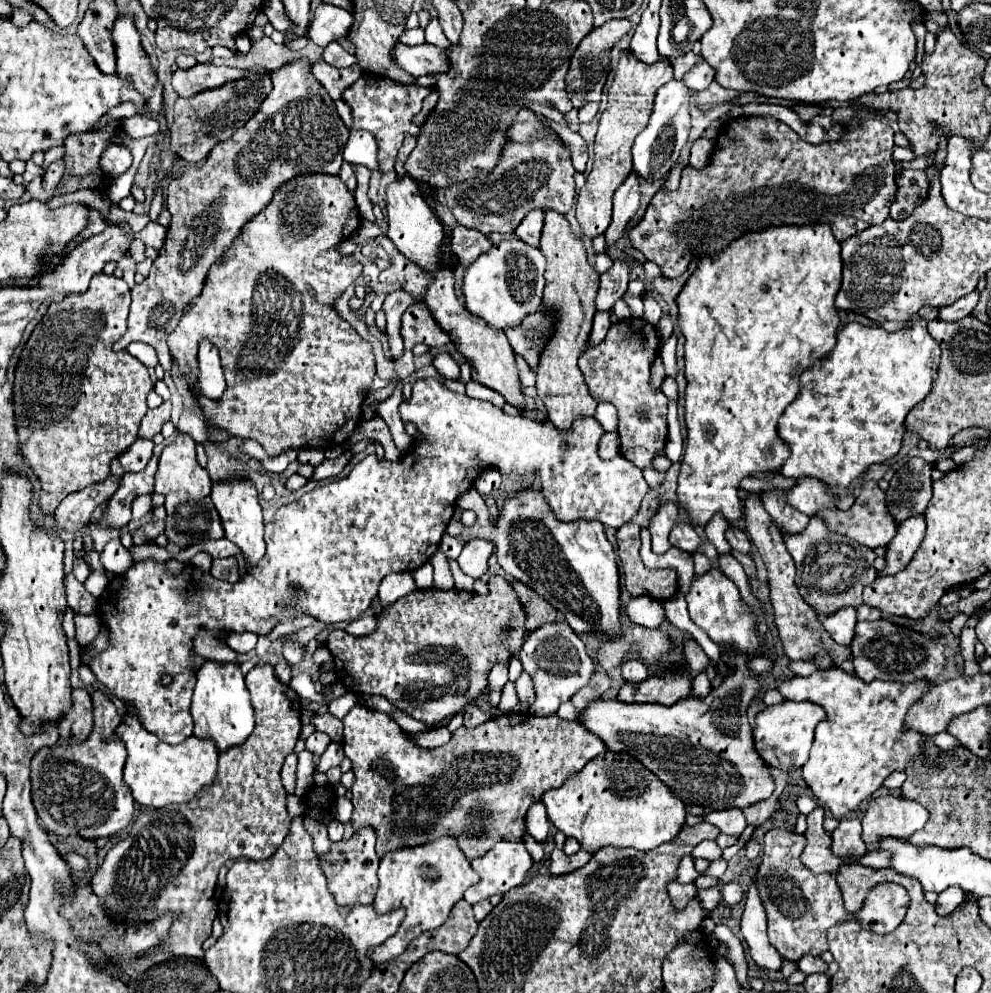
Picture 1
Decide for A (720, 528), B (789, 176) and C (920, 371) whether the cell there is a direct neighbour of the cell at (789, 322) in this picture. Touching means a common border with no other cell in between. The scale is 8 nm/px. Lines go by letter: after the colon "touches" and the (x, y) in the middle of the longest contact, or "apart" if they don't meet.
A: touches (715, 515)
B: touches (770, 228)
C: touches (796, 398)

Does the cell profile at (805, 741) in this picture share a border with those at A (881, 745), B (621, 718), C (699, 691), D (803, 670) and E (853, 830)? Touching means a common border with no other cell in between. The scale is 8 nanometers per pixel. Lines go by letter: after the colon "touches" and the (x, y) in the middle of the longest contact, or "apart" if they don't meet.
A: touches (816, 726)
B: touches (755, 748)
C: apart
D: apart
E: apart

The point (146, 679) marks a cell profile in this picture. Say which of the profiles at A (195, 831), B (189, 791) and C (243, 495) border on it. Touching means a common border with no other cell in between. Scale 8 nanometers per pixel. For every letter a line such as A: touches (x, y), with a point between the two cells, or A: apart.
A: apart
B: touches (160, 738)
C: touches (265, 547)

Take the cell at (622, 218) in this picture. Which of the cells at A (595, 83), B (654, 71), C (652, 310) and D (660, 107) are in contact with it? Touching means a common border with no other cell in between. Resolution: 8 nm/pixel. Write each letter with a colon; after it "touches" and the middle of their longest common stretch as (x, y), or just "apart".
A: apart
B: touches (612, 200)
C: apart
D: touches (637, 173)

